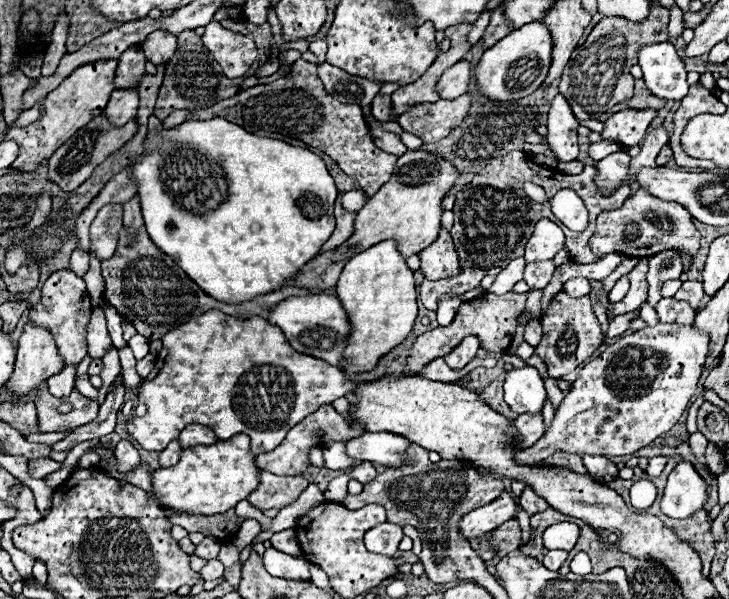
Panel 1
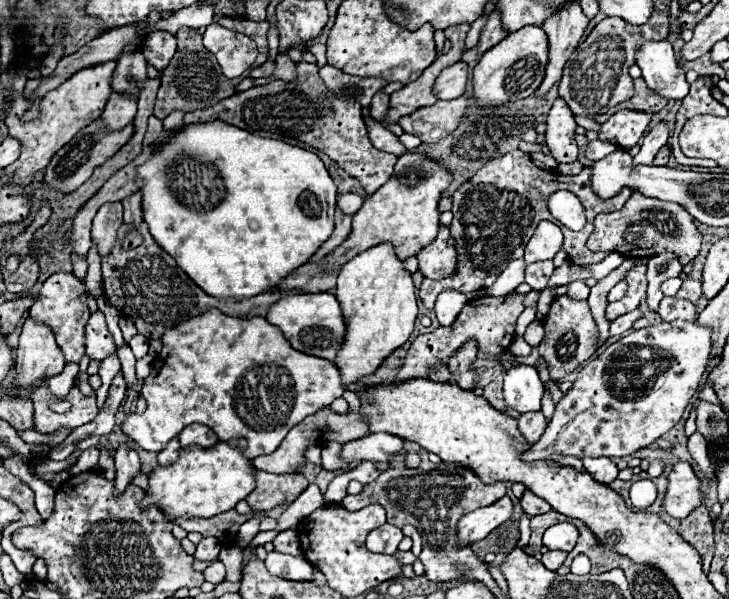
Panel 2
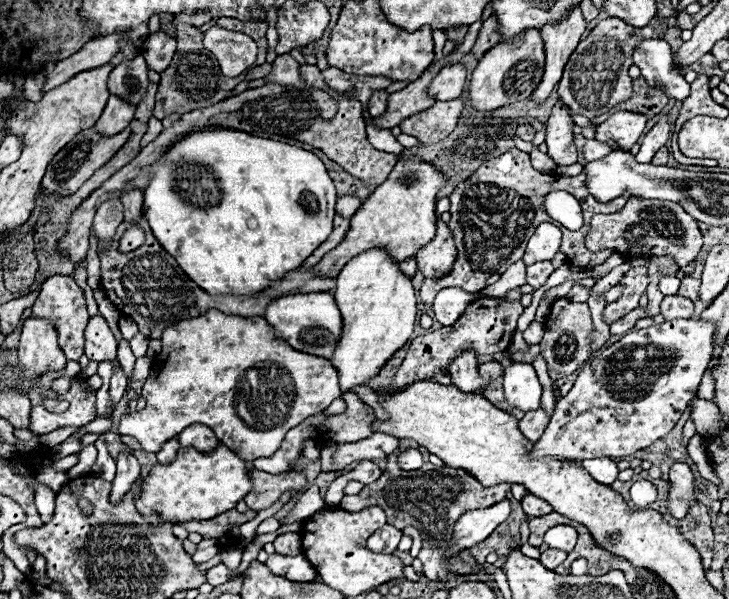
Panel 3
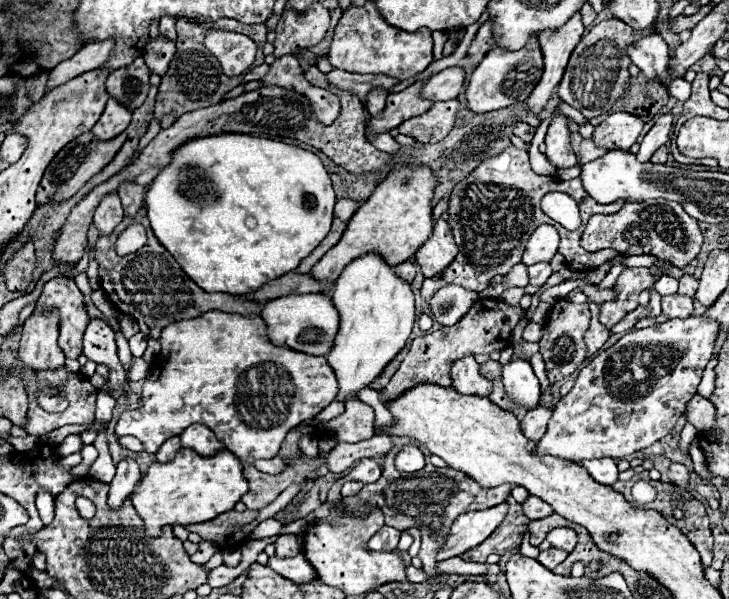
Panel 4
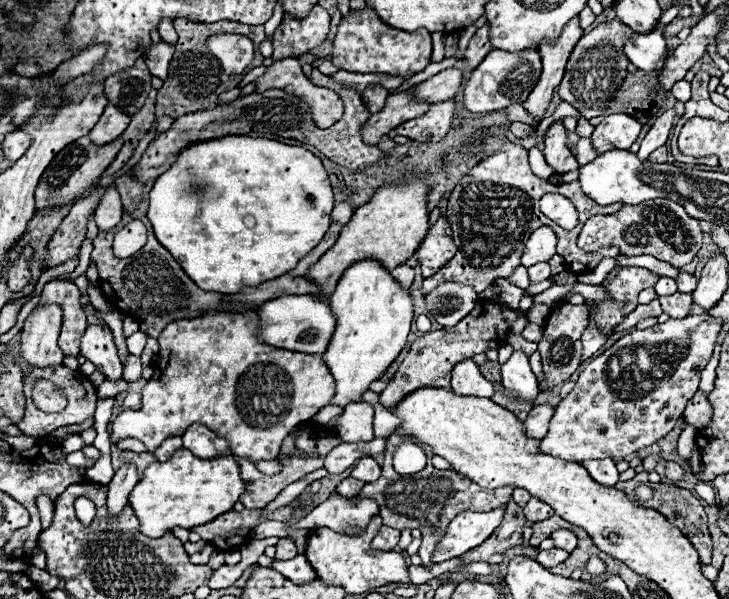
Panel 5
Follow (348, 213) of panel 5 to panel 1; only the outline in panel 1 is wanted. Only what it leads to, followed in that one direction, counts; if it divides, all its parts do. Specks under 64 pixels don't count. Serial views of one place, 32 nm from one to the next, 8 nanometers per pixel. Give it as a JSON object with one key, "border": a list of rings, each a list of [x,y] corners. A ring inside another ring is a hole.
{"border":[[[350,190],[342,198],[342,206],[346,206],[346,210],[354,210],[354,212],[358,212],[366,202],[368,202],[368,196],[362,190]]]}

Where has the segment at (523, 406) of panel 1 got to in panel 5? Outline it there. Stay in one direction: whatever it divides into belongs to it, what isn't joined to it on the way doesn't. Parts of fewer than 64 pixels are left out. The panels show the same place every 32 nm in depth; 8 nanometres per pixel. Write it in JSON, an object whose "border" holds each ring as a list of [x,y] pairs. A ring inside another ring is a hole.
{"border":[[[514,352],[506,364],[502,364],[502,384],[512,390],[522,402],[534,406],[540,394],[538,380],[530,370],[530,362],[524,352]]]}

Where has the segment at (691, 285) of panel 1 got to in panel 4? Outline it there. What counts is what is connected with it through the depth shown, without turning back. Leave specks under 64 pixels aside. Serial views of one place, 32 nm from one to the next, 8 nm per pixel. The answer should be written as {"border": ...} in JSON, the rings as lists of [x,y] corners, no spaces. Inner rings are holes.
{"border":[[[684,274],[684,276],[680,278],[680,288],[678,288],[678,294],[694,298],[694,296],[696,296],[696,288],[698,288],[698,280],[696,280],[694,276],[686,276],[686,274]]]}

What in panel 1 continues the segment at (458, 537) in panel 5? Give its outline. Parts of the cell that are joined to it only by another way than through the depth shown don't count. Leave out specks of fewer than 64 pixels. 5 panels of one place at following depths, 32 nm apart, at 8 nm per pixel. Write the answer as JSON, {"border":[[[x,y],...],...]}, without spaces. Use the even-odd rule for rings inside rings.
{"border":[[[502,492],[496,500],[486,506],[480,506],[460,520],[460,530],[464,538],[474,538],[498,528],[502,522],[514,518],[516,502],[508,492]]]}

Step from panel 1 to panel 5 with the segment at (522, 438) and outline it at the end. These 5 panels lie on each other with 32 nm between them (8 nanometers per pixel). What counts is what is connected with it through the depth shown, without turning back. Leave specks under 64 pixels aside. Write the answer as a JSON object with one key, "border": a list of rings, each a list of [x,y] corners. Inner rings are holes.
{"border":[[[550,404],[534,406],[524,420],[526,436],[534,438],[534,440],[542,440],[548,432],[548,422],[552,416],[554,416],[554,406],[550,406]]]}

